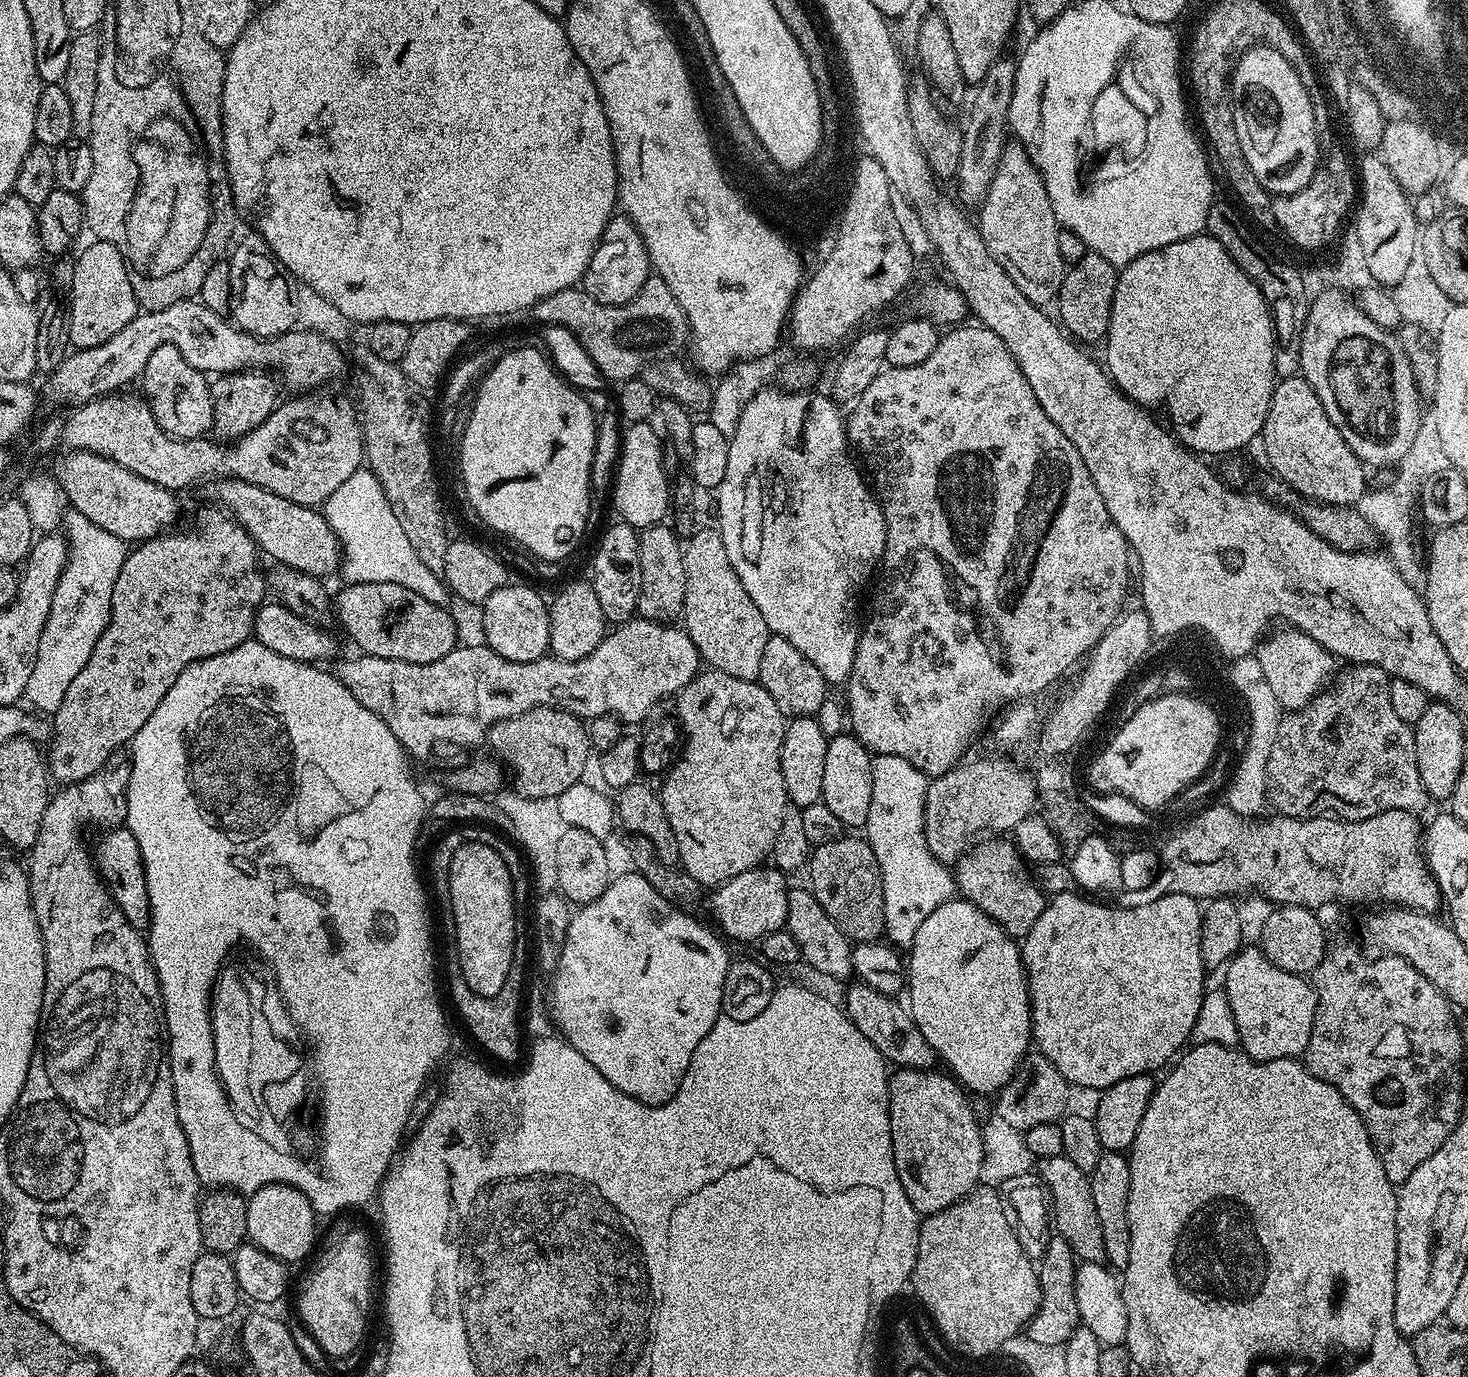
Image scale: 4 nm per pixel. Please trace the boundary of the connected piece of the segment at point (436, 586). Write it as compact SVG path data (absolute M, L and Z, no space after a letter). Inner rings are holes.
M359 470L346 478L334 494L322 505L322 515L328 520L328 525L336 531L336 537L340 540L342 549L342 573L344 580L350 584L361 584L362 582L392 582L406 586L406 590L414 590L414 594L423 596L437 596L446 588L439 575L432 573L429 567L424 566L417 555L413 555L413 547L407 540L405 531L399 526L398 519L393 511L388 511L388 501L378 478L369 470Z

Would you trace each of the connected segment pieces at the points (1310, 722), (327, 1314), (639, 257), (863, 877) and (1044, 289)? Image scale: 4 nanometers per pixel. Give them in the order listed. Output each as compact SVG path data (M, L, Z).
M1353 664L1345 669L1340 681L1325 687L1304 708L1289 711L1276 728L1264 771L1266 793L1276 807L1273 809L1281 816L1307 818L1331 814L1341 820L1365 820L1388 809L1420 814L1430 804L1430 797L1418 774L1413 725L1398 718L1394 702L1390 702L1392 680L1373 664Z
M344 1228L319 1241L318 1251L311 1264L312 1269L305 1274L300 1297L296 1300L300 1320L304 1323L305 1330L312 1335L313 1342L328 1358L348 1355L363 1345L364 1331L368 1328L368 1311L372 1308L372 1244L366 1233L359 1232L356 1228Z
M623 214L613 215L602 234L599 246L584 271L582 287L600 304L629 304L648 281L650 265L648 251L640 237L636 223Z
M841 834L835 840L815 845L808 857L807 872L809 878L812 879L810 891L814 898L850 941L876 942L884 936L884 891L880 881L880 871L878 862L874 858L874 850L863 835Z
M1018 144L1005 147L996 164L996 173L983 204L979 205L978 227L990 254L1014 278L1014 286L1026 294L1030 302L1041 306L1055 301L1064 281L1066 265L1058 254L1058 234L1061 229L1050 206L1044 179L1029 158L1028 151Z

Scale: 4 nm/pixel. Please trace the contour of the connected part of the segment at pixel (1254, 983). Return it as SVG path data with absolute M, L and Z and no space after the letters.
M1241 947L1240 951L1227 961L1223 969L1222 987L1228 995L1230 1010L1238 1026L1239 1047L1252 1060L1291 1060L1303 1057L1310 1042L1310 1030L1314 1026L1316 1013L1316 990L1305 977L1295 976L1270 962L1259 947Z

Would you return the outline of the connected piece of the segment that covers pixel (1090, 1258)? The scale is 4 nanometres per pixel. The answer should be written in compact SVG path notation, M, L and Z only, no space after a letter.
M1064 1155L1039 1161L1038 1175L1050 1197L1050 1220L1055 1235L1061 1236L1072 1247L1077 1261L1099 1264L1104 1260L1102 1226L1098 1223L1098 1210L1094 1210L1094 1194L1089 1173L1078 1170L1074 1162Z

